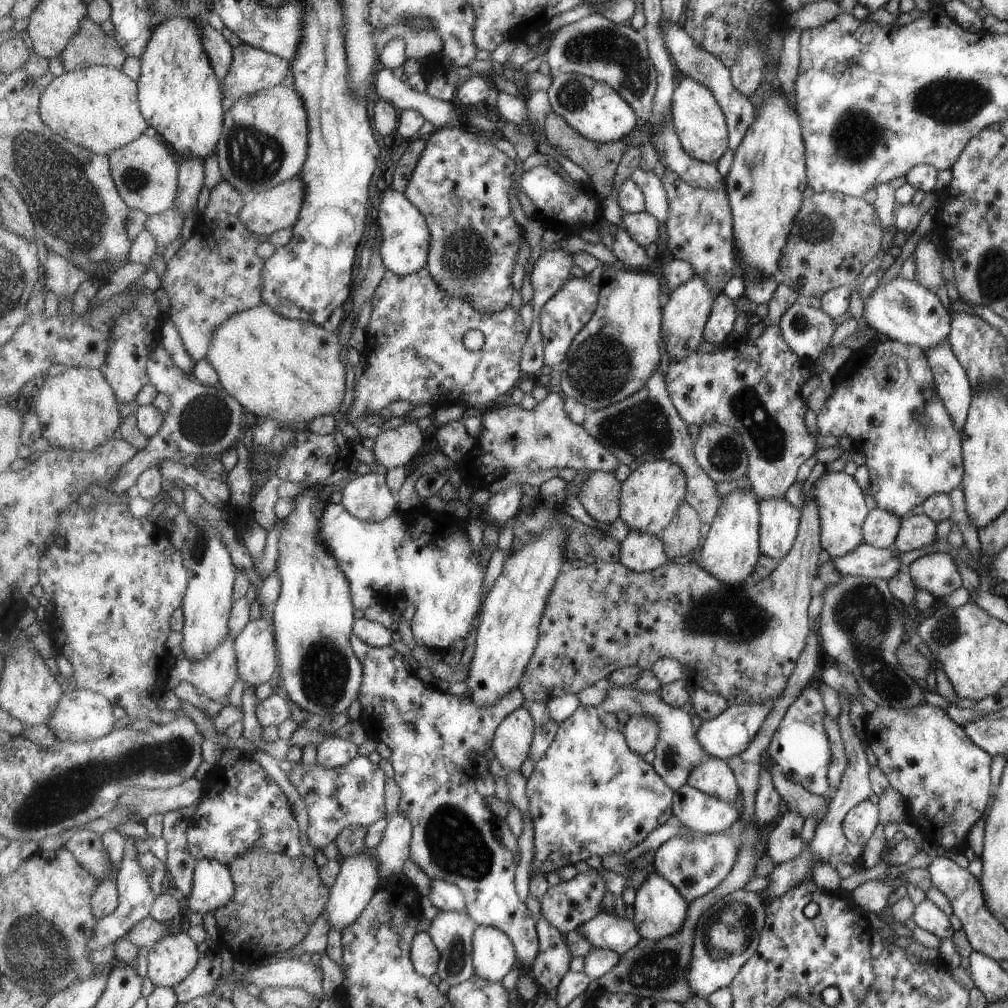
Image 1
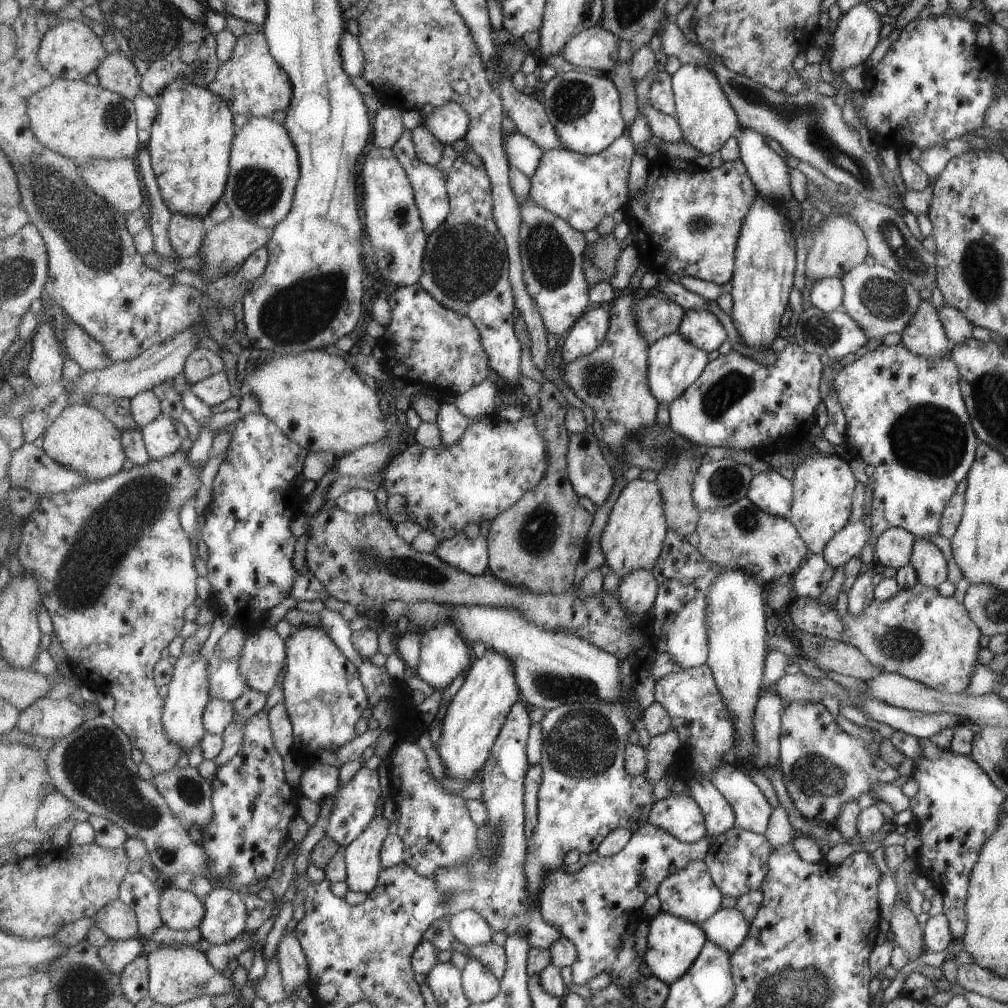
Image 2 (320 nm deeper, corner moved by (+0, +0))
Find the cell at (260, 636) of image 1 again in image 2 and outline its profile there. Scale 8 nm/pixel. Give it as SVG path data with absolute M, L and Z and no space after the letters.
M214 656L210 660L210 695L212 700L219 699L233 703L249 689L239 672L239 659L222 659Z

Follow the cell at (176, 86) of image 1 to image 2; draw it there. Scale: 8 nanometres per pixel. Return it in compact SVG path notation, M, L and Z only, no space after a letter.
M190 78L174 81L162 95L158 119L153 123L147 146L152 165L167 206L175 213L205 218L222 200L230 180L232 146L237 134L231 107L209 87L202 87Z

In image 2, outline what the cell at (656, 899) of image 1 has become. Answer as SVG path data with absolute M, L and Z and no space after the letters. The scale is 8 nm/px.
M661 910L657 916L653 916L647 921L650 931L644 963L650 969L652 975L671 985L675 980L682 978L683 974L687 974L687 970L694 966L695 960L699 958L699 954L702 954L703 946L708 940L706 931L701 924L679 918L675 914L665 912L665 910Z

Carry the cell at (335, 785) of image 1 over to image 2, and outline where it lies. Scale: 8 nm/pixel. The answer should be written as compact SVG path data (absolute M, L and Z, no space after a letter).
M361 767L350 783L344 784L335 791L336 803L330 816L327 836L343 847L348 847L377 816L377 804L382 796L380 774L377 769Z

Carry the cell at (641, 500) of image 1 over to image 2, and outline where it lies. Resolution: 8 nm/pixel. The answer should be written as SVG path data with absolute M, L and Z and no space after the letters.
M635 479L622 490L599 539L601 561L621 579L639 568L654 570L669 528L661 484Z

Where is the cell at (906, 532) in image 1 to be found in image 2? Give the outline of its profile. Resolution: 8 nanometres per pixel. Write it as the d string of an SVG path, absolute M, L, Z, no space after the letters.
M891 527L873 540L874 559L895 570L910 563L917 538L903 528Z

